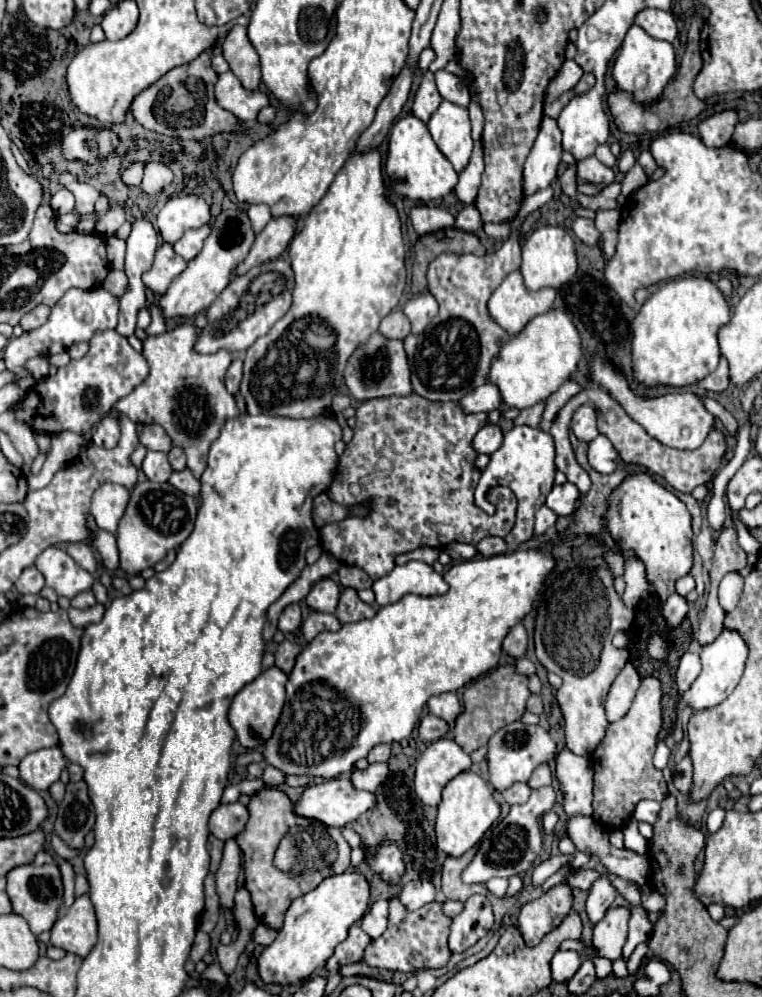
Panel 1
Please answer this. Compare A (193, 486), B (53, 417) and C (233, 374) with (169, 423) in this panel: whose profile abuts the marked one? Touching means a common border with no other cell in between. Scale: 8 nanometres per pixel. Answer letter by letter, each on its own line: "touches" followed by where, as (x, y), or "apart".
A: touches (193, 473)
B: touches (136, 385)
C: touches (224, 379)

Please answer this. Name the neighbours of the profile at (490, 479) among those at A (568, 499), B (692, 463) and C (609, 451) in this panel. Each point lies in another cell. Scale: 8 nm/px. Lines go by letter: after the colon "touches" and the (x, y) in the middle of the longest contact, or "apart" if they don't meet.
A: touches (548, 493)
B: touches (554, 448)
C: apart

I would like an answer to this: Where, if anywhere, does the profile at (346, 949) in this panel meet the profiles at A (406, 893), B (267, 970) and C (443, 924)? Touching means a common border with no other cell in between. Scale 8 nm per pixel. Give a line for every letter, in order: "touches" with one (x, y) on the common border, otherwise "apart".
A: apart
B: touches (338, 944)
C: touches (366, 948)

